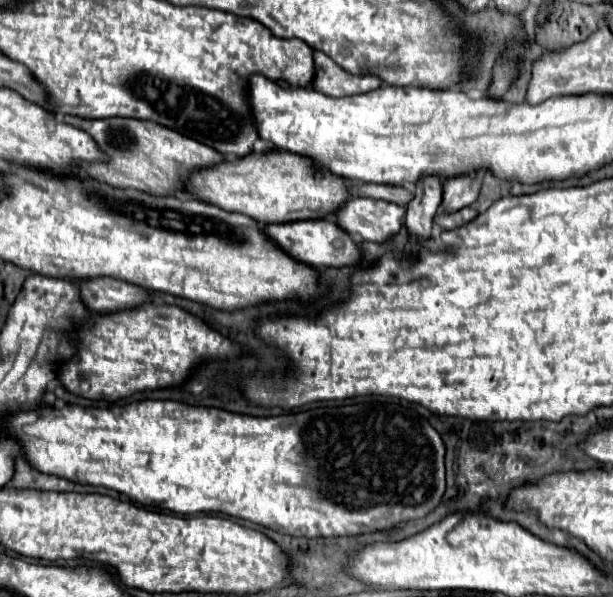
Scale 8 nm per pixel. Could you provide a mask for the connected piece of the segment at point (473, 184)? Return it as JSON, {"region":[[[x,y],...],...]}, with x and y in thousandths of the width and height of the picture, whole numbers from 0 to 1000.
{"region":[[[773,288],[754,298],[731,298],[724,302],[724,332],[718,348],[731,358],[731,355],[744,355],[757,345],[767,345],[777,338],[780,325],[783,325],[783,302],[786,302],[790,288]]]}

